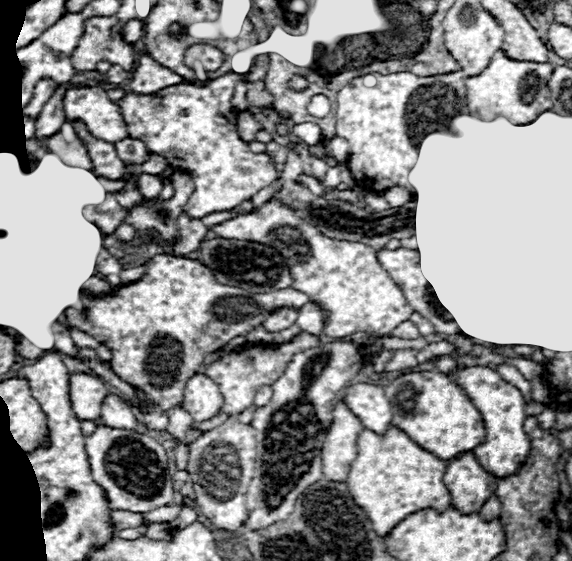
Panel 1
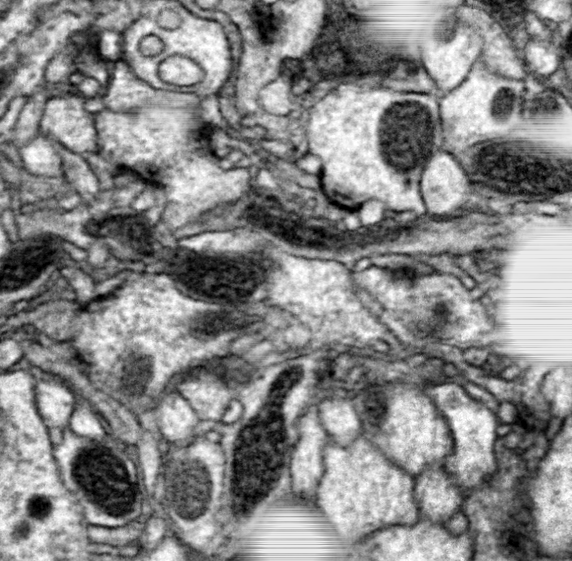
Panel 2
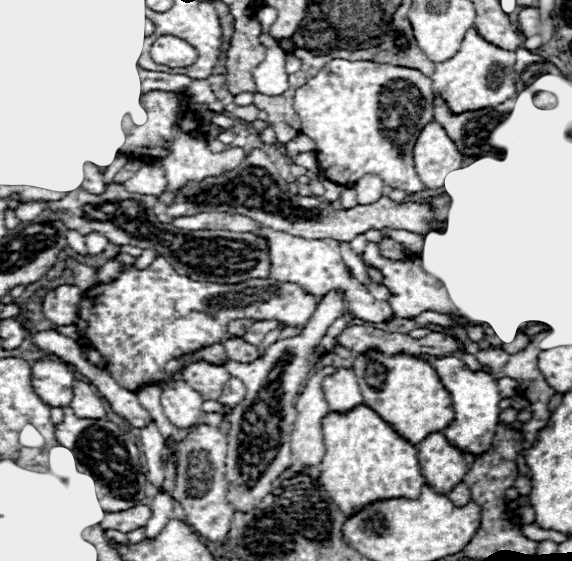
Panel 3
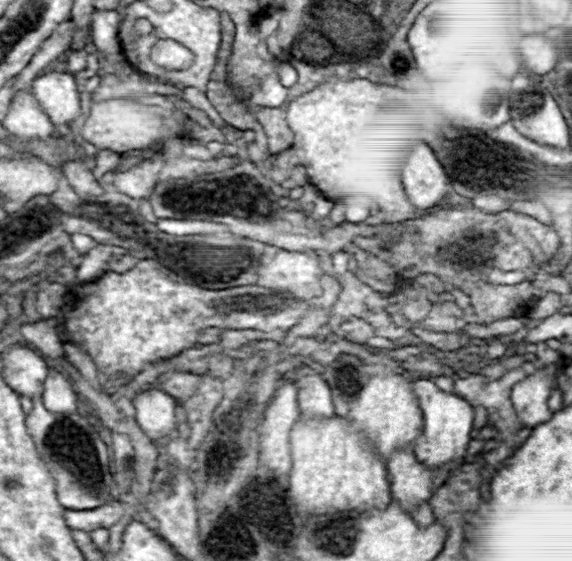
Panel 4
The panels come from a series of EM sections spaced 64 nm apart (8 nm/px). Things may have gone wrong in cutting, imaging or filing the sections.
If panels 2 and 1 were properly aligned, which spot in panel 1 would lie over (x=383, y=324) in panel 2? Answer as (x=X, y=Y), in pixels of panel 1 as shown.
(x=413, y=306)

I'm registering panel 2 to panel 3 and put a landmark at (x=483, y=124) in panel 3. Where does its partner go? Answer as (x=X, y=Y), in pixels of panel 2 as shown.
(x=489, y=151)

